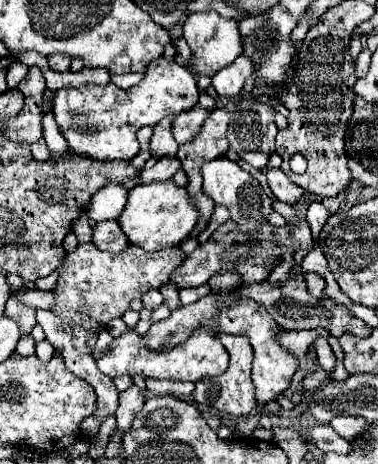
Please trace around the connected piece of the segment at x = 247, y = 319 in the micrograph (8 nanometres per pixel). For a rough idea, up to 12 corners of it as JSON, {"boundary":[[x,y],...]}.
{"boundary":[[248,298],[220,310],[218,332],[254,348],[258,406],[288,390],[298,360],[278,346],[278,324]]}

